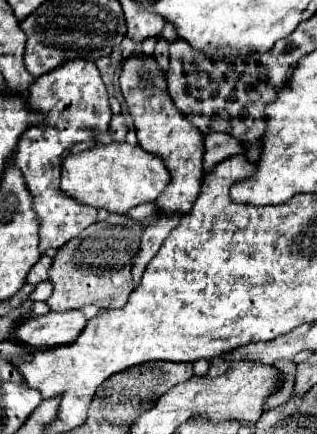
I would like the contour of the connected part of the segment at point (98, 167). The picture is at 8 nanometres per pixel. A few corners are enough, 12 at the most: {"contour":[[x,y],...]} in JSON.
{"contour":[[128,142],[70,154],[60,188],[126,214],[172,176]]}

